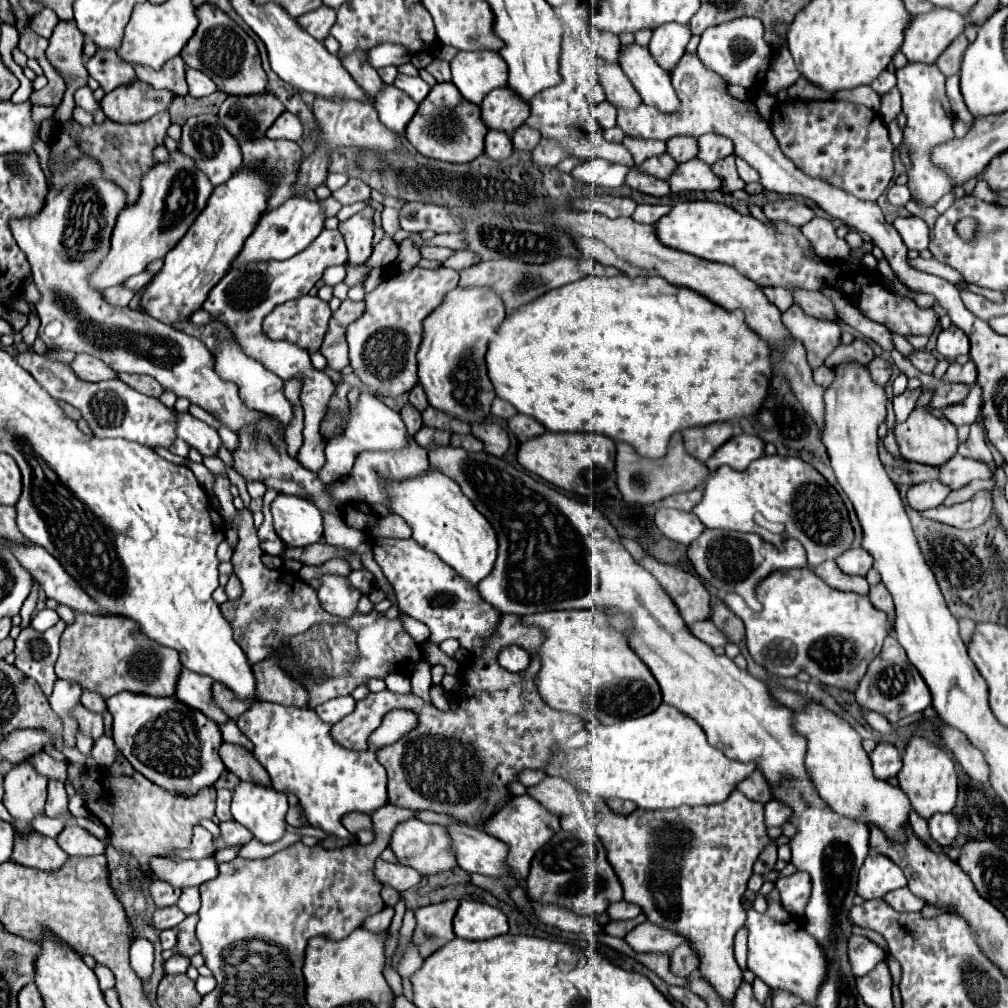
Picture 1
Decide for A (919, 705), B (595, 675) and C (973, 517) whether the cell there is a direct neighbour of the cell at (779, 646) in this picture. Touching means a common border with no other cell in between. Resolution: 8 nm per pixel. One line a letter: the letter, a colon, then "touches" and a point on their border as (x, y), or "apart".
A: touches (870, 661)
B: apart
C: apart

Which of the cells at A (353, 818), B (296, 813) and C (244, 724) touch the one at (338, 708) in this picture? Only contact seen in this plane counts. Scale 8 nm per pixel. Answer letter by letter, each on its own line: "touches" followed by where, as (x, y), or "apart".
A: apart
B: apart
C: touches (320, 718)

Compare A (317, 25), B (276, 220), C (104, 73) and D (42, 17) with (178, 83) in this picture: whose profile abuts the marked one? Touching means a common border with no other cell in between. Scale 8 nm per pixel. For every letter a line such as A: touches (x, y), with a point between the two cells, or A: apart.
A: apart
B: apart
C: touches (134, 71)
D: apart

